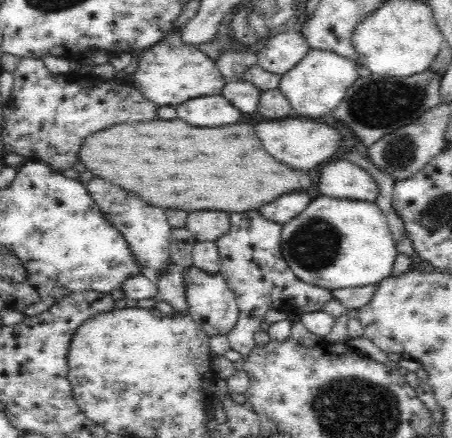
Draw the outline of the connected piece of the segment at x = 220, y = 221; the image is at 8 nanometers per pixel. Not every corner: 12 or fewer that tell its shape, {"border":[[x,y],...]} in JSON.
{"border":[[191,212],[186,227],[196,242],[216,242],[230,229],[230,213]]}

